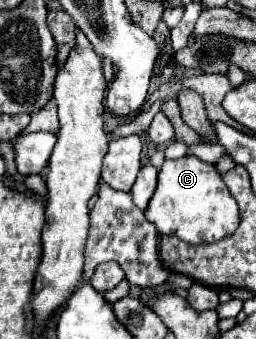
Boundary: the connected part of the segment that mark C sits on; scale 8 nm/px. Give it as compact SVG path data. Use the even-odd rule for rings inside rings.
M183 156L165 160L157 190L145 210L149 222L155 224L159 234L177 236L189 244L209 244L231 236L239 226L239 208L221 174L213 164L201 162L197 156Z

